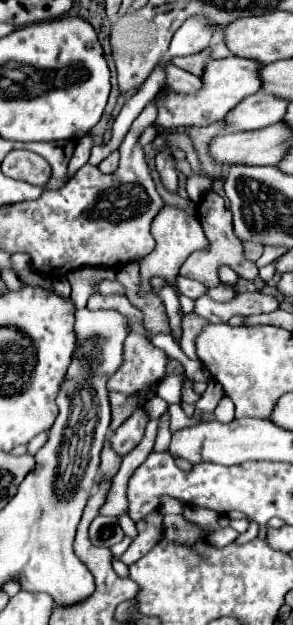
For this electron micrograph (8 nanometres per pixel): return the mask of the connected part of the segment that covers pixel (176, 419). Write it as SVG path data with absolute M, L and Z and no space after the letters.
M171 405L171 407L169 407L169 415L171 415L169 425L172 434L182 428L199 425L199 423L203 421L201 417L187 417L187 415L185 415L185 411L181 409L181 405Z

